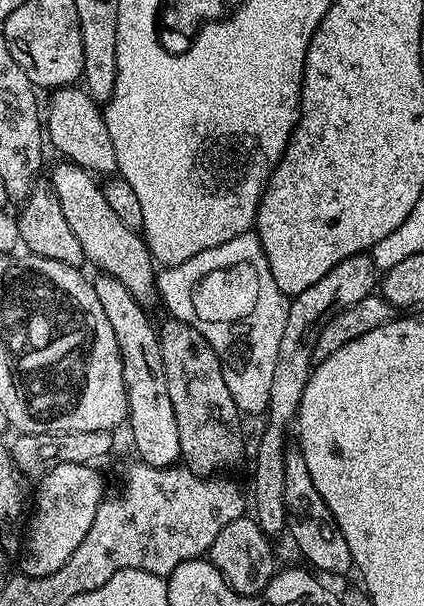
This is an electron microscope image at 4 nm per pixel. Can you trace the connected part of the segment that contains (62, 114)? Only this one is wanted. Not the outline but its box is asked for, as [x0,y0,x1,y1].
[47,87,118,175]

